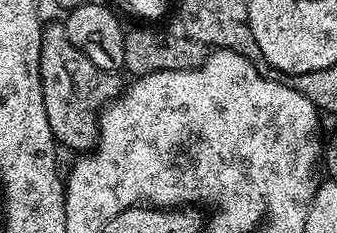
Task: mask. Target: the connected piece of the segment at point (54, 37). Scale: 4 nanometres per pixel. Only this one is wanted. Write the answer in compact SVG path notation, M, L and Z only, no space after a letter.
M47 23L42 30L42 45L40 46L40 78L42 79L42 93L44 94L44 110L48 114L48 126L52 126L52 134L55 141L63 149L71 148L74 154L85 154L98 142L98 121L100 113L109 101L122 95L124 80L121 80L118 72L105 72L96 66L72 42L66 33L65 23Z

